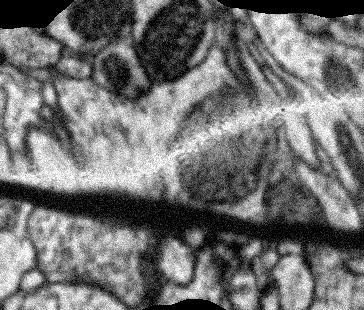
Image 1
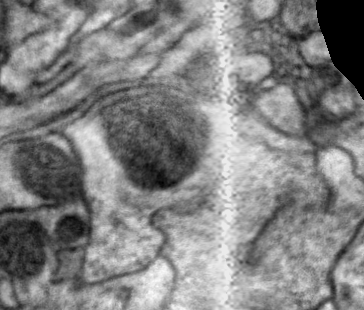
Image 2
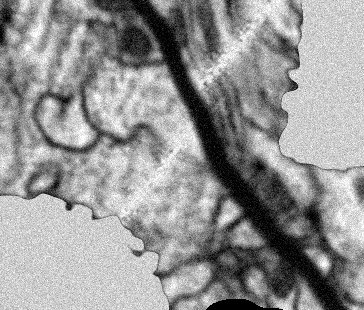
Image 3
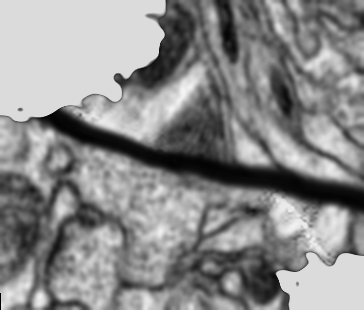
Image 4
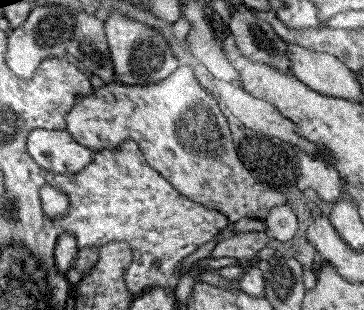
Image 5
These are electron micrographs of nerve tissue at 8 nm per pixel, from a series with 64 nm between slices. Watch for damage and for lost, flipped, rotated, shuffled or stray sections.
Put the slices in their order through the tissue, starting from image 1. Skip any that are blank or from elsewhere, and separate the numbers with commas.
1, 2, 3, 4, 5

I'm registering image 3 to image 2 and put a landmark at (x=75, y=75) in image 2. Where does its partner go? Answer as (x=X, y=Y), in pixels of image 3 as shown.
(x=257, y=53)

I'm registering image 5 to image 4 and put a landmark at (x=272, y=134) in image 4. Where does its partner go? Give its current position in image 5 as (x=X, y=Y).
(x=279, y=93)

